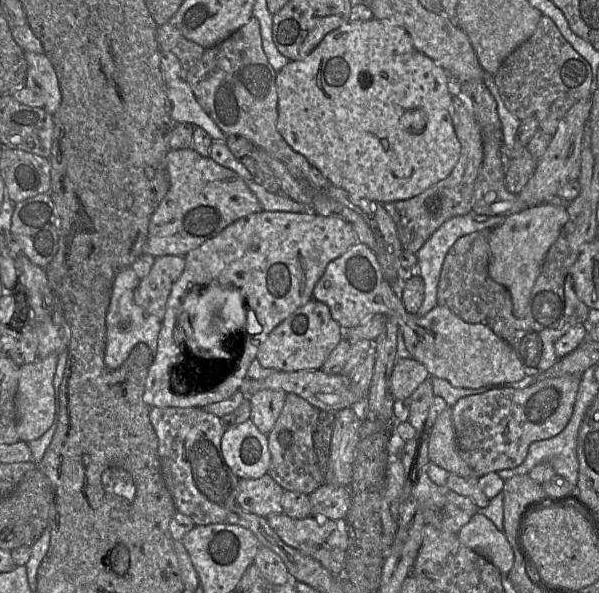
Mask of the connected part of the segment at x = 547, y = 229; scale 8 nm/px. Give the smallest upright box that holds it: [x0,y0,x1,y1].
[488,204,569,319]

